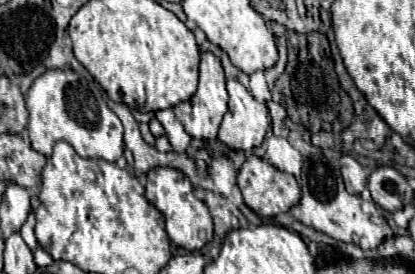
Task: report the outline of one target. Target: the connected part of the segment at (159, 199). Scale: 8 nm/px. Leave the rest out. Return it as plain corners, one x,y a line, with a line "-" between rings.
154,167
148,171
146,199
166,217
166,231
172,243
188,251
198,251
212,241
212,215
204,201
196,199
190,179
172,167

